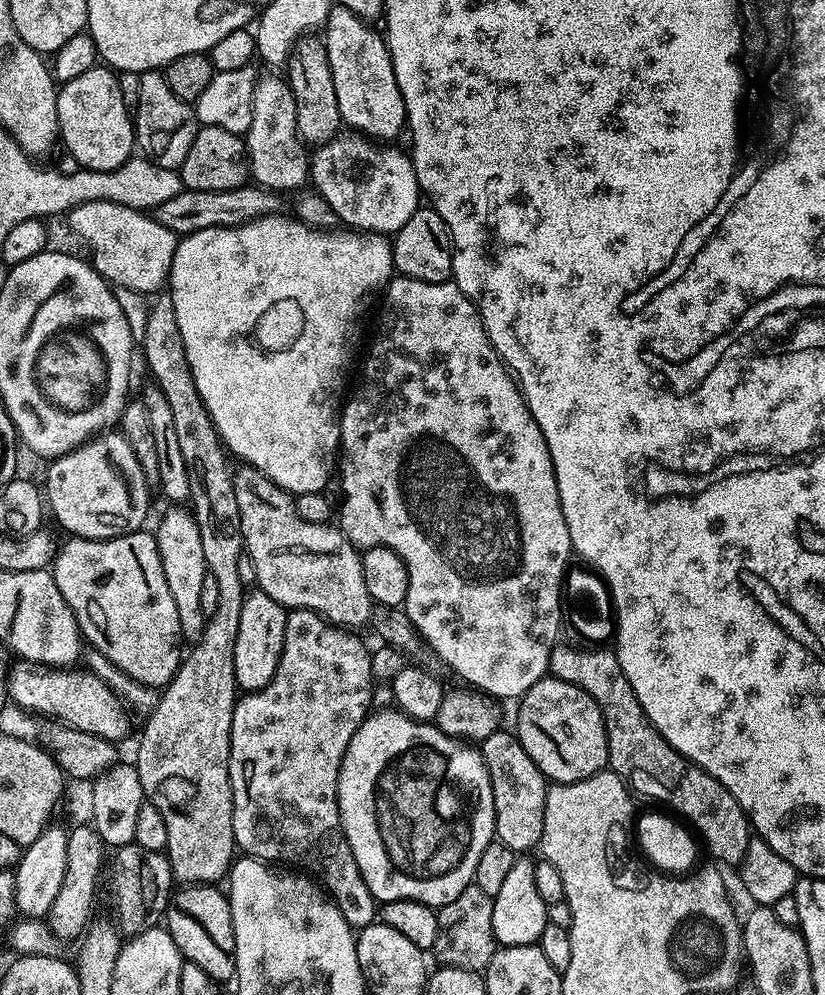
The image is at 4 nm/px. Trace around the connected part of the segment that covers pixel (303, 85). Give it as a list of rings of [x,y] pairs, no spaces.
[[[316,34],[300,37],[286,61],[286,67],[286,82],[292,87],[296,115],[299,117],[296,125],[300,139],[308,146],[319,146],[333,140],[341,131],[342,124],[337,119],[340,111],[338,98],[334,95],[334,74],[330,74],[330,58],[326,58],[323,39]]]

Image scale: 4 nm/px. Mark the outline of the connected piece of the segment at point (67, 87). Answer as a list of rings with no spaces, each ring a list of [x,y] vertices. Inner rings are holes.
[[[107,66],[86,70],[59,89],[56,98],[58,126],[66,152],[85,168],[99,172],[118,170],[134,152],[134,120],[119,92],[117,73]],[[116,104],[116,108],[108,108]]]

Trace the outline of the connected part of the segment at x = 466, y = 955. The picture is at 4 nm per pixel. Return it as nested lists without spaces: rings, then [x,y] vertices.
[[[476,883],[469,884],[454,902],[446,902],[436,913],[438,918],[438,938],[434,955],[443,966],[465,968],[471,972],[483,973],[488,967],[490,958],[494,958],[497,950],[494,938],[494,906],[492,897],[487,896]]]

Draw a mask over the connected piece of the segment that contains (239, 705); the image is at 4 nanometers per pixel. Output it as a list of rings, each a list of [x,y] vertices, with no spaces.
[[[305,608],[289,611],[286,622],[286,638],[282,646],[282,658],[278,662],[278,670],[274,670],[274,678],[270,678],[268,685],[265,688],[260,688],[257,692],[243,693],[234,706],[232,733],[230,734],[230,758],[228,759],[232,801],[234,802],[236,848],[245,857],[256,857],[259,860],[275,862],[280,866],[301,864],[305,868],[303,871],[309,877],[319,881],[324,892],[331,897],[353,930],[365,928],[366,925],[373,923],[378,916],[378,902],[370,894],[370,890],[358,870],[358,862],[354,862],[354,854],[346,842],[346,834],[342,830],[340,811],[338,810],[338,774],[342,766],[342,758],[346,754],[346,746],[350,746],[350,738],[354,738],[358,726],[363,722],[364,717],[369,715],[374,687],[374,679],[371,674],[372,652],[356,636],[359,635],[355,631],[345,630],[330,624],[317,612],[311,612]]]

